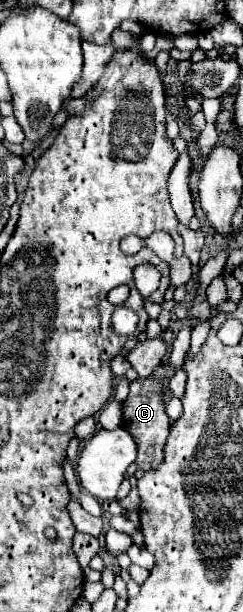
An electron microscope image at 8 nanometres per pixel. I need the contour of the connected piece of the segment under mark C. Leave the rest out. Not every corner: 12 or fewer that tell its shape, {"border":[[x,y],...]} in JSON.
{"border":[[191,325],[167,363],[131,381],[123,427],[133,433],[137,469],[157,469],[169,435],[165,383],[185,363]]}

